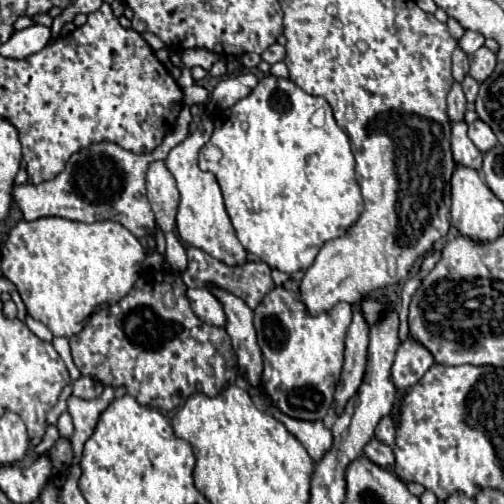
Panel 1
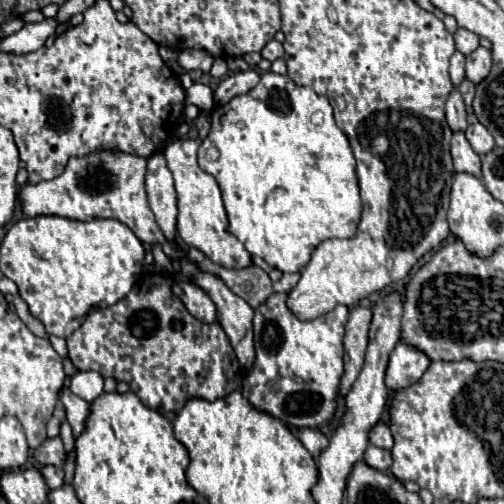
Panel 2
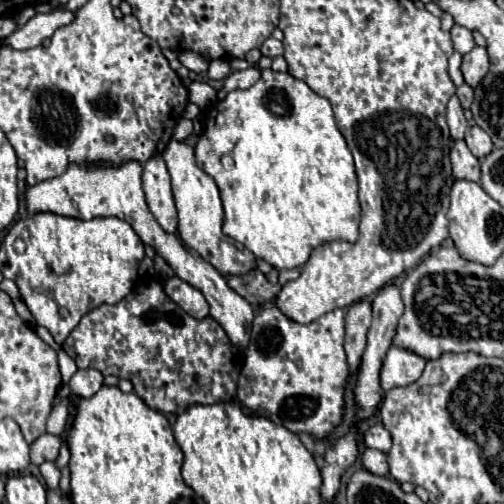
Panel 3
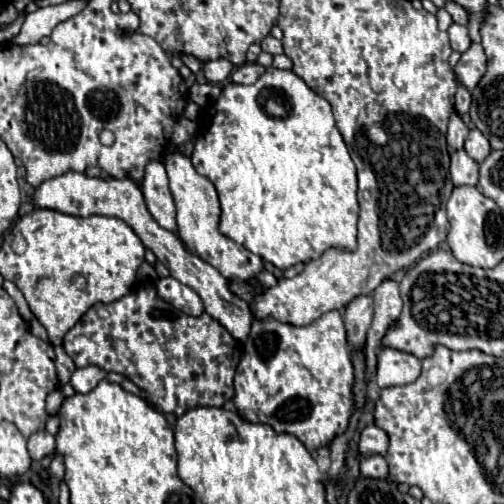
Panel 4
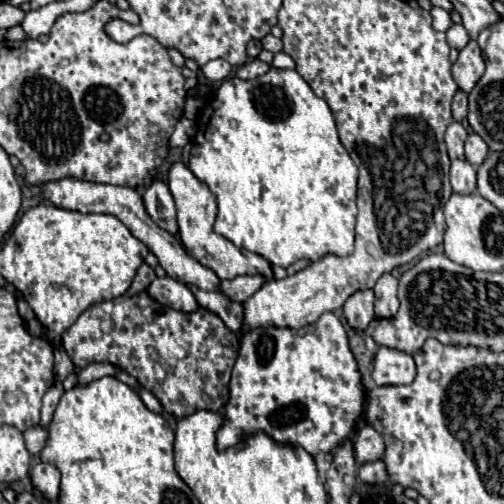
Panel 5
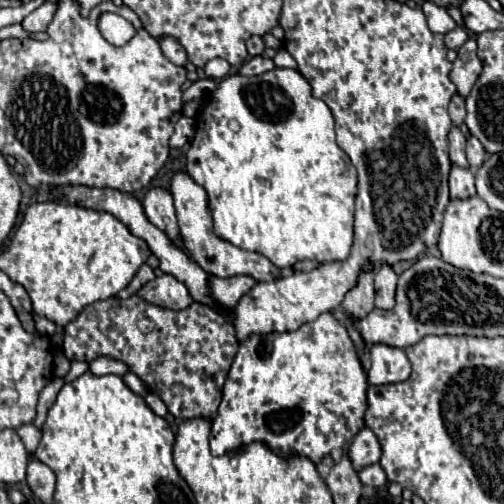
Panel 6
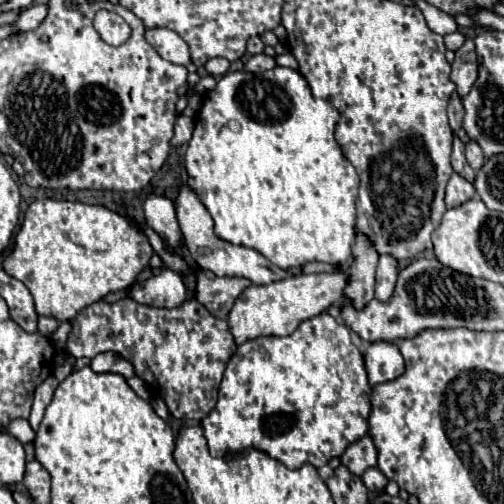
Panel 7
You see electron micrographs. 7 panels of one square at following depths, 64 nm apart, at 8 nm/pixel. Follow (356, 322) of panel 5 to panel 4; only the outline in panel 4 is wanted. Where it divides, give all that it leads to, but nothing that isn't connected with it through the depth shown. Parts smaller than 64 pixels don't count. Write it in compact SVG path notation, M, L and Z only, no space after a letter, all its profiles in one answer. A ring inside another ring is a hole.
M356 296L344 310L344 326L348 346L358 348L366 344L366 332L372 324L372 296Z

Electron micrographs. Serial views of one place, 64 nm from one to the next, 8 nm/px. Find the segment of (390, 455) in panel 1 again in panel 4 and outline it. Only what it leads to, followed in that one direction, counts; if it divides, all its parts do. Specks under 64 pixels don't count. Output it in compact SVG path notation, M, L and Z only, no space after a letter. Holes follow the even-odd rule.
M368 456L360 460L360 474L372 476L374 480L386 480L388 478L388 464L384 456Z

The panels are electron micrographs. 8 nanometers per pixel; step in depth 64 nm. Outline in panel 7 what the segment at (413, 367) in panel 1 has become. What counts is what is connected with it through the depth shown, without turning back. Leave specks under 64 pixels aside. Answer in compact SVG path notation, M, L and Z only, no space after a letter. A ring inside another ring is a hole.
M372 342L366 350L368 382L382 384L398 378L404 372L404 358L392 342Z

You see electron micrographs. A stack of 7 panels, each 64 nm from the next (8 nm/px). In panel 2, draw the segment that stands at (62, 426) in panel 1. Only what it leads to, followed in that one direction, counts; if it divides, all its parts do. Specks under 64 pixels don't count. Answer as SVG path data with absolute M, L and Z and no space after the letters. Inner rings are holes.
M66 420L62 422L60 438L62 438L62 442L64 442L64 452L66 452L66 458L70 458L72 448L74 448L74 434L72 434L72 428L70 428L70 424L68 424Z

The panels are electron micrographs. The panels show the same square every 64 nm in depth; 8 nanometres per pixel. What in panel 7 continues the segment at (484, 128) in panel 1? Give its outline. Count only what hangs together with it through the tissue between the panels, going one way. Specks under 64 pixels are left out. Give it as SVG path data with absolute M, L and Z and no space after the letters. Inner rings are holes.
M468 142L466 144L466 160L468 160L468 164L474 168L474 170L480 170L482 168L482 164L484 164L484 154L482 154L482 150L480 150L480 146L476 144L476 142Z

